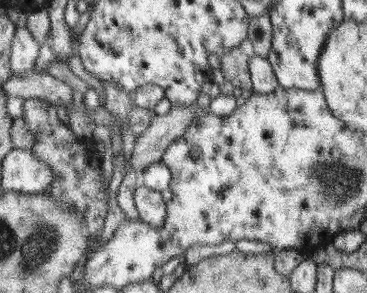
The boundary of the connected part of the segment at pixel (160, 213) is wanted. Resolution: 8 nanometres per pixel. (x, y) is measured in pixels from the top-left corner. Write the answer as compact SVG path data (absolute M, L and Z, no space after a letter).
M142 179L139 180L135 201L141 219L156 227L164 227L169 216L169 205L160 191L150 189Z

